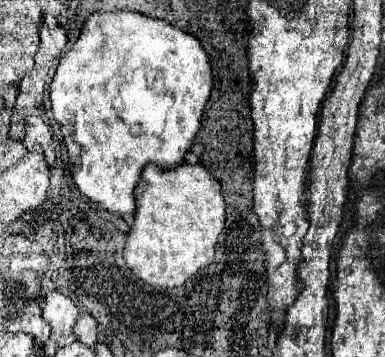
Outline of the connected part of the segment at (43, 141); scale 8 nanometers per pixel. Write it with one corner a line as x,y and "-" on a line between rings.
30,116
26,118
26,136
24,136
24,146
30,148
34,144
40,144
46,156
46,162
52,166
56,160
54,146
52,146
52,134
48,124
40,116

